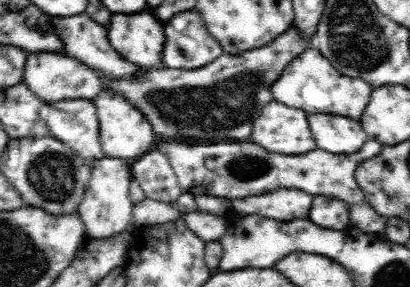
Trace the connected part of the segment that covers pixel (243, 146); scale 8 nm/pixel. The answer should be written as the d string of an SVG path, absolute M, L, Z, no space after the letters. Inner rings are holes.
M185 140L156 141L154 149L166 155L182 191L193 196L211 196L237 200L249 196L262 195L267 191L287 187L303 189L309 195L331 195L347 203L349 226L356 227L365 234L371 234L383 242L389 241L385 234L387 218L379 215L364 199L363 191L353 179L355 167L365 159L379 155L385 147L377 140L367 140L354 154L333 155L322 149L314 149L305 155L283 155L269 152L252 141L229 141L205 144Z

